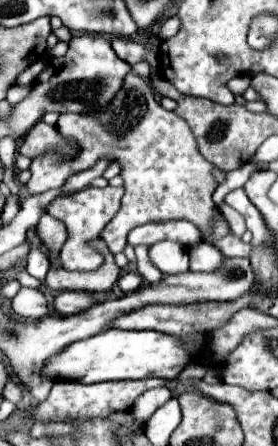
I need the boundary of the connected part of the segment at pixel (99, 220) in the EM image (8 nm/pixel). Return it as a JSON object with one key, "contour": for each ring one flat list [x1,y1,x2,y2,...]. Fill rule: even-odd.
{"contour":[[87,188,79,194,71,194,71,198,57,198,51,202,51,214,59,220,65,222,67,226,67,242,61,248,61,262,63,266,70,271,92,271,97,269,103,262,103,257,96,252,90,245,92,240,99,238,99,232,102,232,105,225,114,217,115,209,120,209,121,199,124,194,124,188]]}

